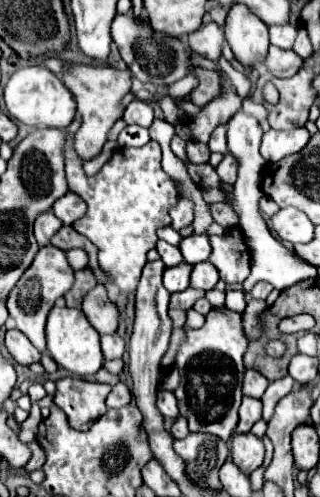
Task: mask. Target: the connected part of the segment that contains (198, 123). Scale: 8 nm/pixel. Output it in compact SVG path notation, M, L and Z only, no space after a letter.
M218 71L218 75L222 77L220 95L216 99L212 99L212 103L206 103L204 107L200 107L198 115L188 115L184 119L184 123L190 127L192 139L196 139L200 143L208 143L214 127L228 123L228 119L234 113L238 113L242 107L242 99L238 97L238 93L230 85L230 81L226 81L226 75L222 71Z

